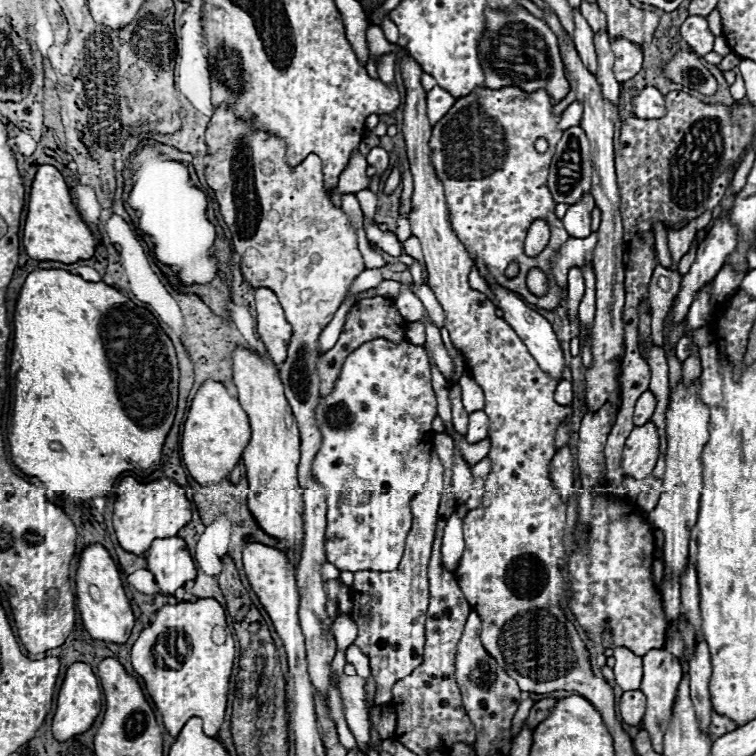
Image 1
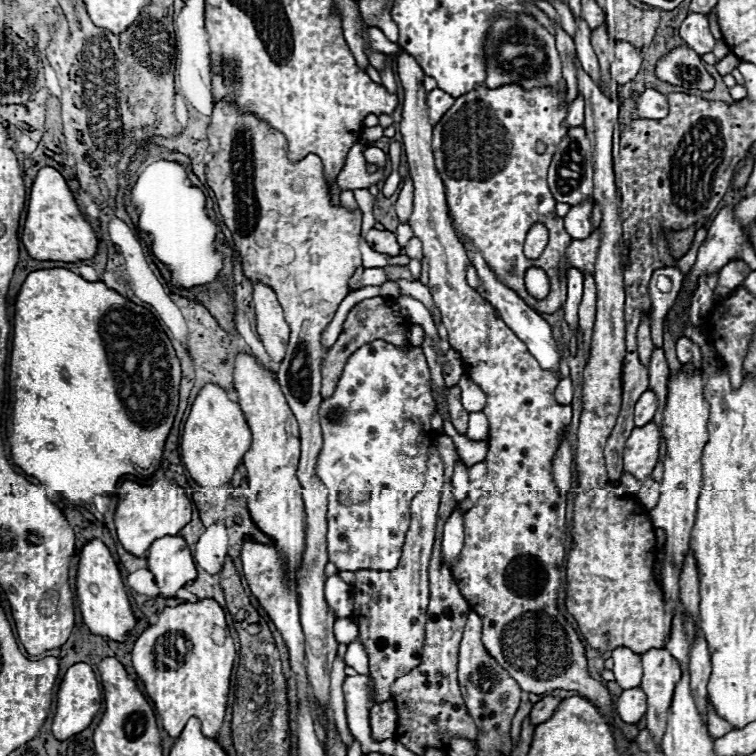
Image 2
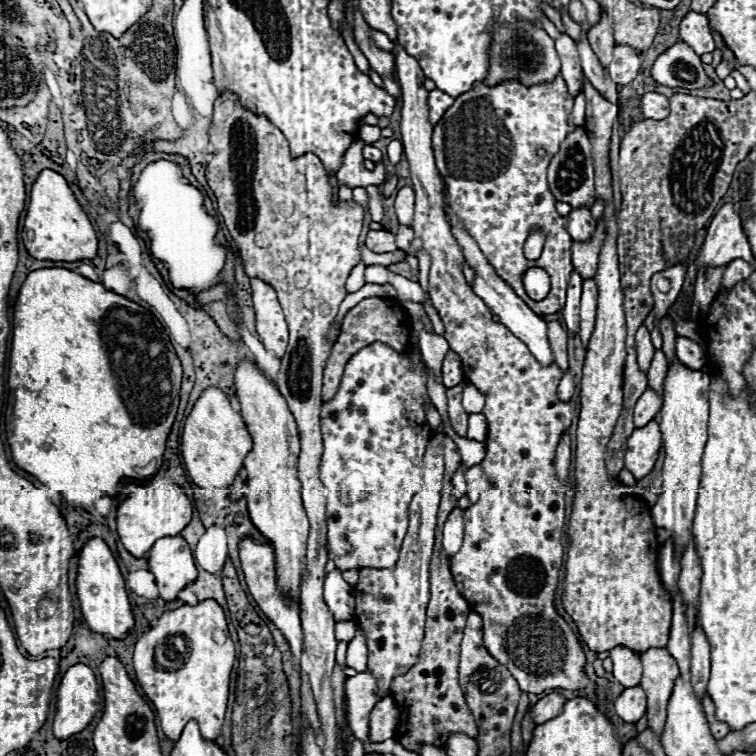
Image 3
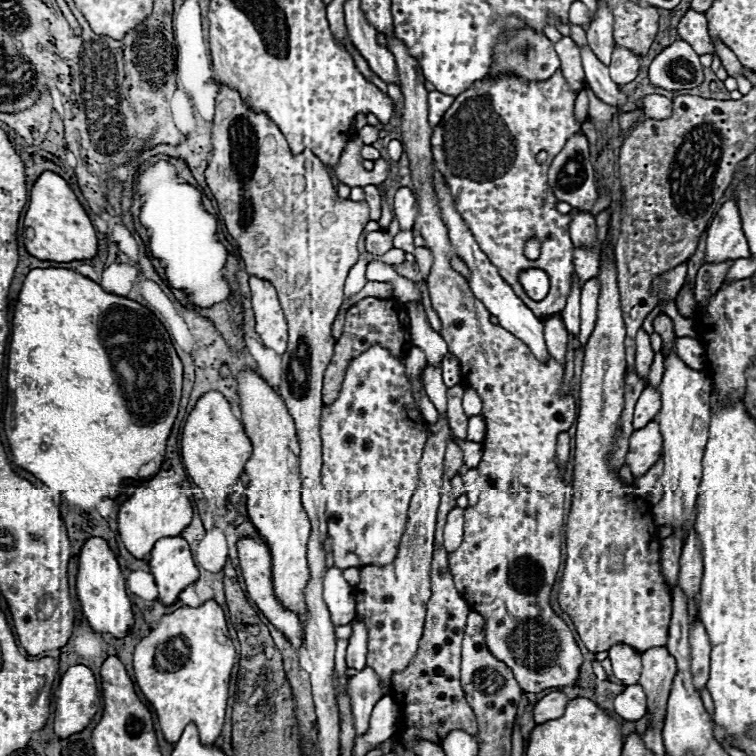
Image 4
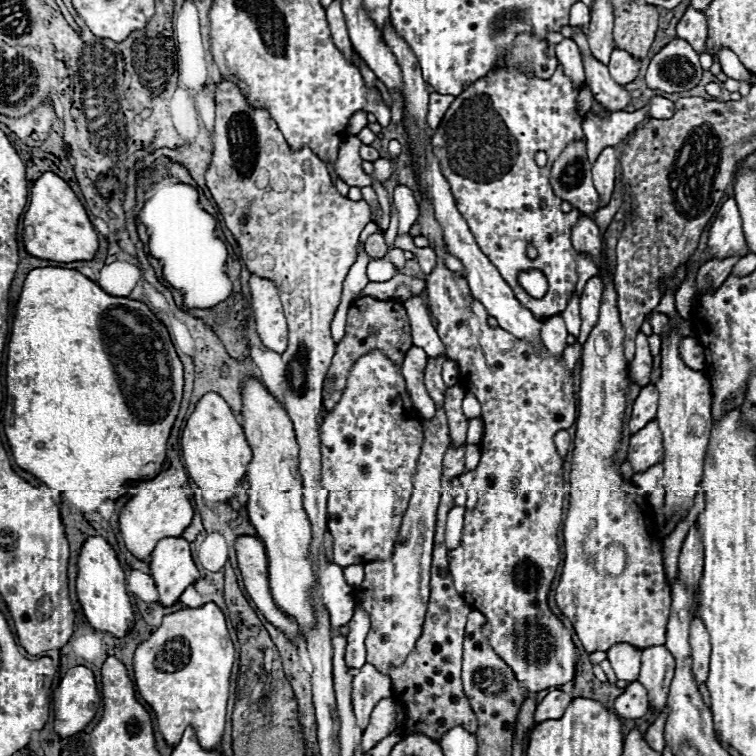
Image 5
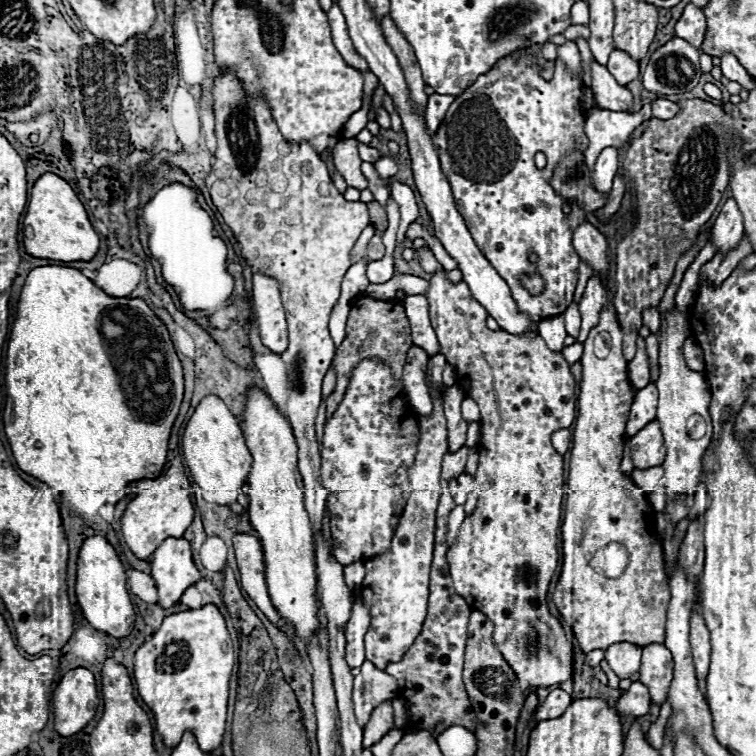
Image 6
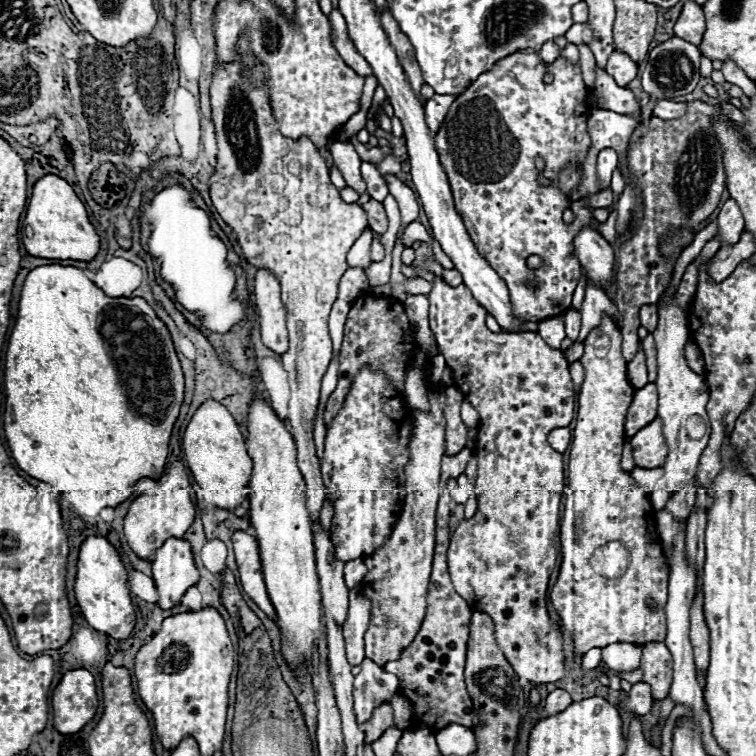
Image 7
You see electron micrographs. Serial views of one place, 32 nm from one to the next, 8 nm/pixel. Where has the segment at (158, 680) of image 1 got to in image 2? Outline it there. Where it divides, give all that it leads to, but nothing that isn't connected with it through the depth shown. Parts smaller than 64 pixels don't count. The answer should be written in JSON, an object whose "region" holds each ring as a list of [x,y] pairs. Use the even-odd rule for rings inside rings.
{"region":[[[206,598],[196,604],[164,608],[158,622],[144,630],[134,644],[132,666],[146,694],[152,698],[170,738],[178,738],[190,718],[202,722],[202,734],[206,738],[216,738],[222,728],[236,652],[230,638],[226,638],[222,646],[212,640],[216,626],[226,628],[224,610],[216,600]]]}

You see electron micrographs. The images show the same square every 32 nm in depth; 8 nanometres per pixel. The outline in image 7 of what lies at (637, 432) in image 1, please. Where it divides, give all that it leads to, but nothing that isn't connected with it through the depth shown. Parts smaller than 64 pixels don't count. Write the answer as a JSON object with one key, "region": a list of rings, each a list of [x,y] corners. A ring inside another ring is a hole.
{"region":[[[656,418],[630,438],[634,462],[638,468],[660,468],[666,462],[668,446],[662,432],[662,420]]]}

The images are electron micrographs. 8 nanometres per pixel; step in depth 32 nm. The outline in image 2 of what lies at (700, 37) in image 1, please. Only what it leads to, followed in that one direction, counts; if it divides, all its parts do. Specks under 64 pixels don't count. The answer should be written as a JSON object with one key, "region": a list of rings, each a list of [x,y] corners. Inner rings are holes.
{"region":[[[688,14],[680,26],[680,36],[700,56],[714,50],[714,38],[708,28],[708,16],[704,14]]]}

